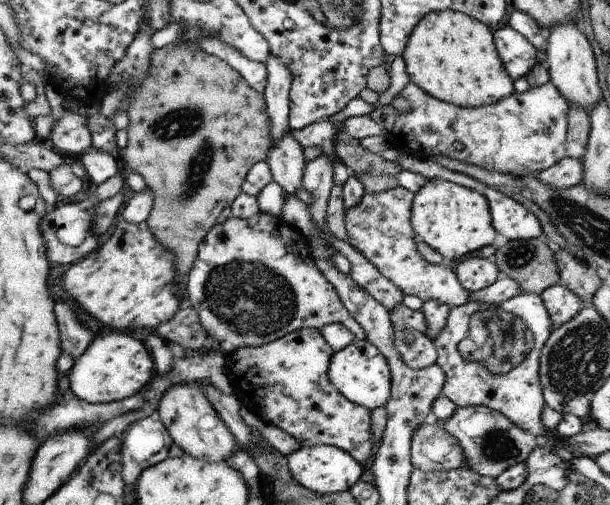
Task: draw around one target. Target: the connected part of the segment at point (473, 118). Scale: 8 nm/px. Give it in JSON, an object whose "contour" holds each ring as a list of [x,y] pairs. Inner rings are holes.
{"contour":[[[409,82],[404,91],[416,91],[415,108],[411,107],[408,113],[408,137],[416,133],[414,129],[418,127],[418,149],[422,149],[422,156],[433,157],[445,155],[450,159],[458,159],[462,163],[472,163],[476,167],[498,171],[498,173],[510,173],[513,176],[528,176],[532,173],[548,170],[556,165],[562,158],[568,155],[568,127],[570,105],[565,100],[565,96],[552,83],[531,87],[524,93],[514,91],[508,97],[500,99],[496,103],[478,106],[475,108],[460,107],[431,96],[417,84]]]}

